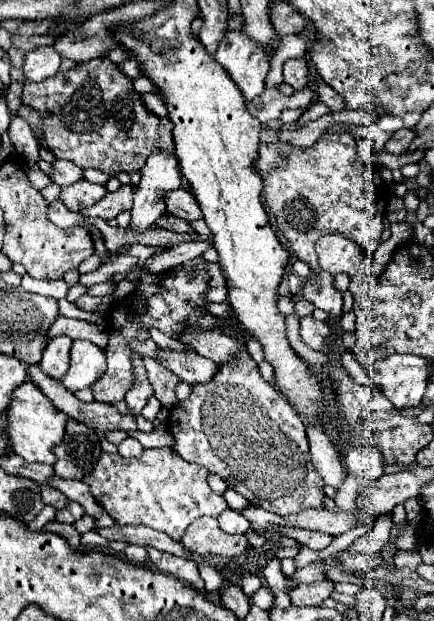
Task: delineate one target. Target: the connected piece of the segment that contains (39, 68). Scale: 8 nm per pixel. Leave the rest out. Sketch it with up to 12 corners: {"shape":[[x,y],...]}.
{"shape":[[55,46],[25,56],[27,80],[43,82],[61,66]]}

